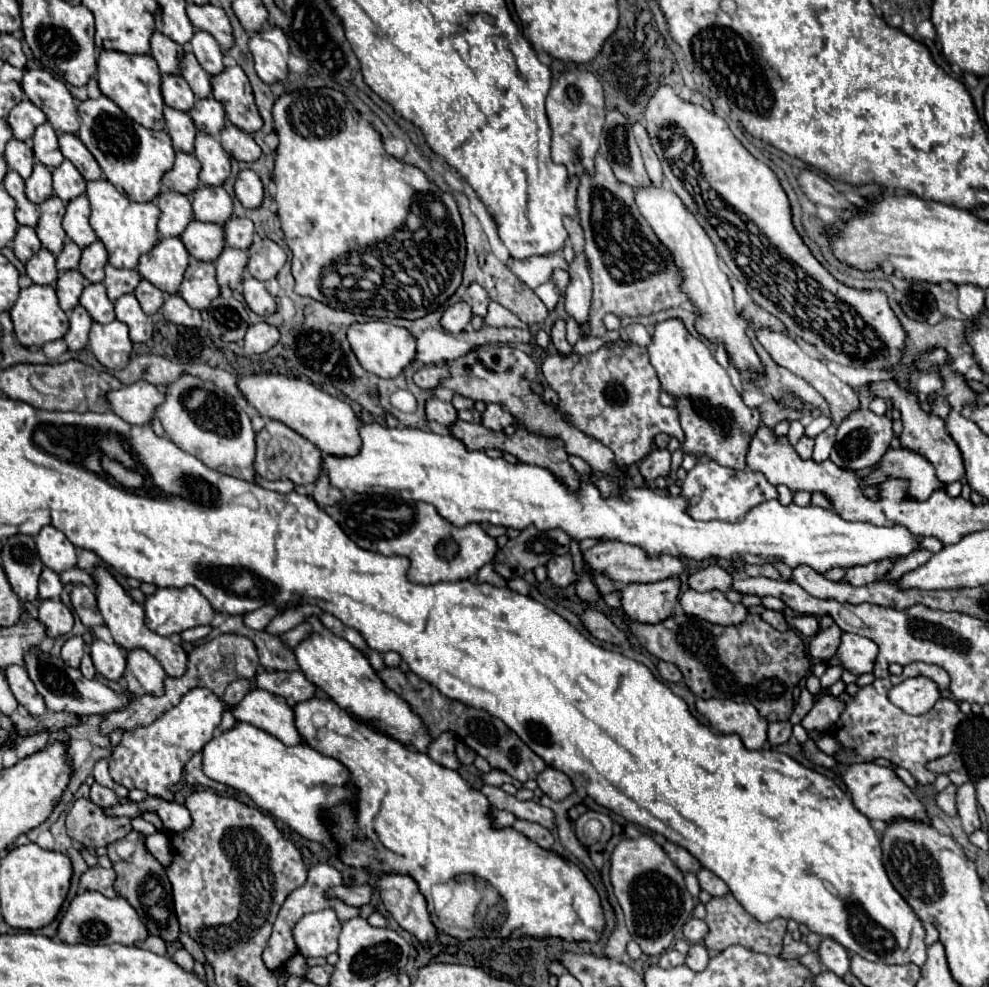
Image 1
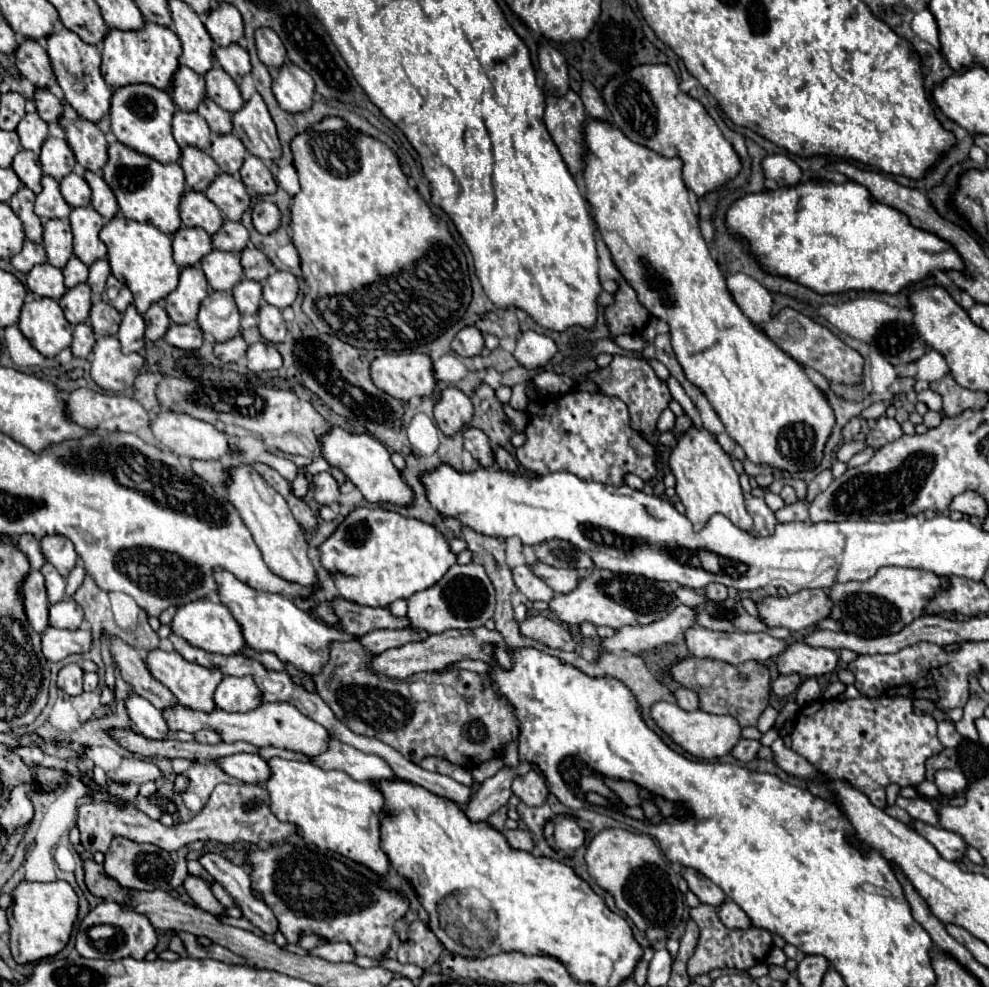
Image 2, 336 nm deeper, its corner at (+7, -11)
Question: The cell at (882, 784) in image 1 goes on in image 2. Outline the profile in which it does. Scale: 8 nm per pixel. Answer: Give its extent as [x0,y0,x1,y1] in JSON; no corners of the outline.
[910,820,966,860]

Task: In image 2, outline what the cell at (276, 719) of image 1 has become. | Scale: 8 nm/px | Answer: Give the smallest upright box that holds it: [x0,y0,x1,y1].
[310,740,394,782]

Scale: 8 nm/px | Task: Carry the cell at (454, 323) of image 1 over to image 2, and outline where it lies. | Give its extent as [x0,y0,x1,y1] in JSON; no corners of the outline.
[452,326,484,356]

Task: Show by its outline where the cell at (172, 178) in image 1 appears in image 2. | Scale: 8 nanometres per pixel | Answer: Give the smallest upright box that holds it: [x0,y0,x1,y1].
[180,190,224,236]

